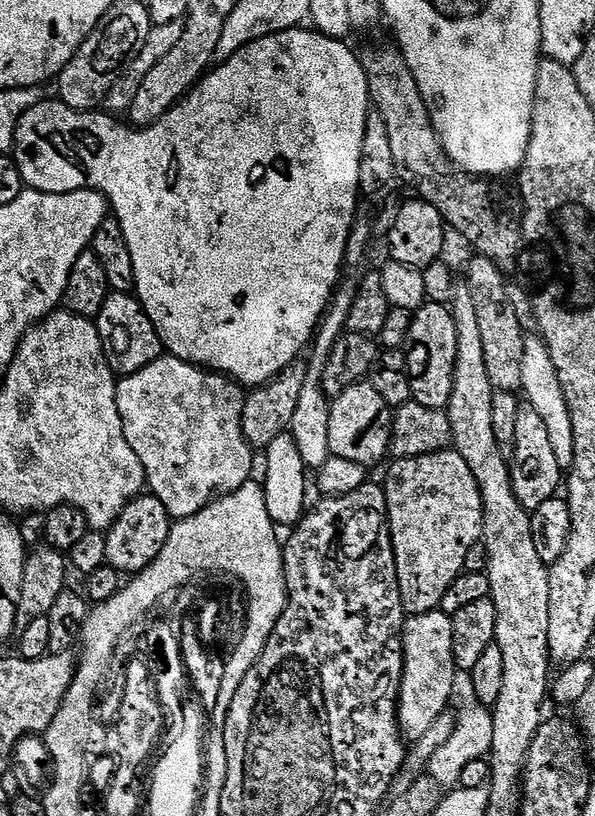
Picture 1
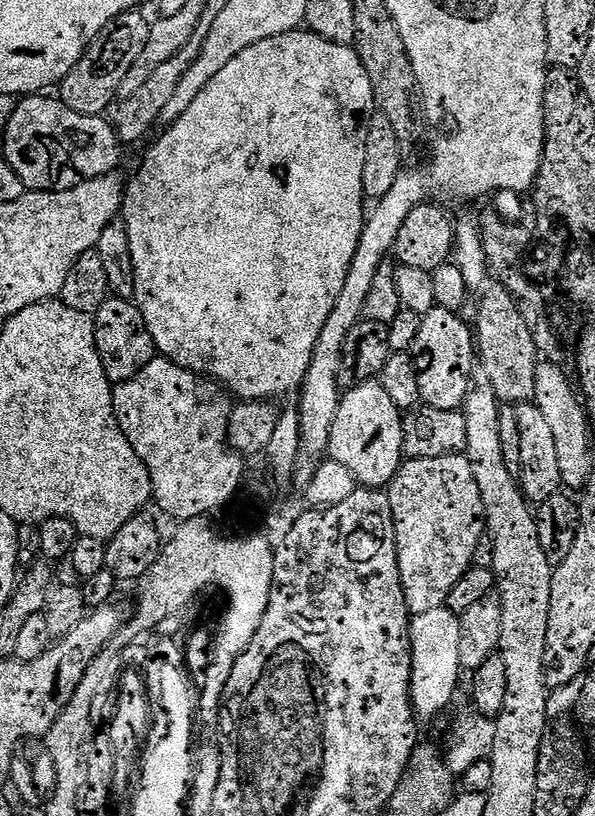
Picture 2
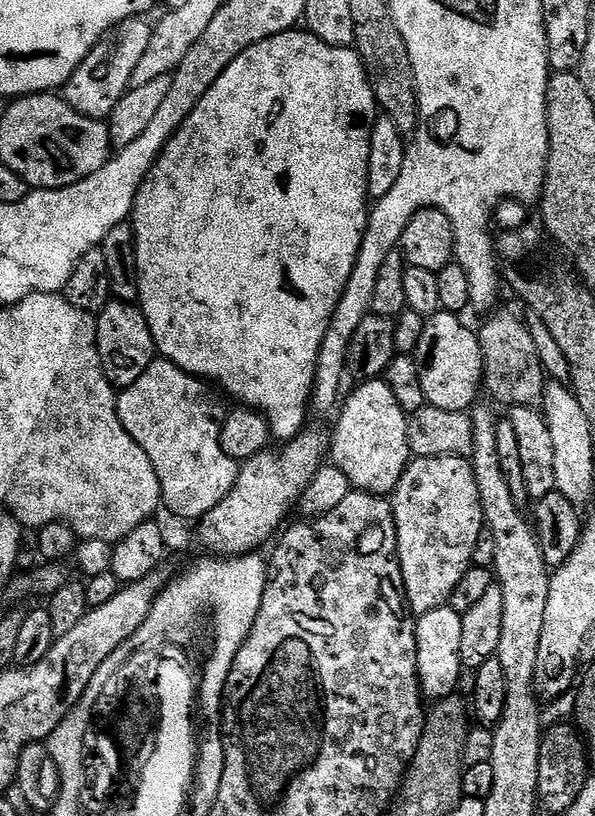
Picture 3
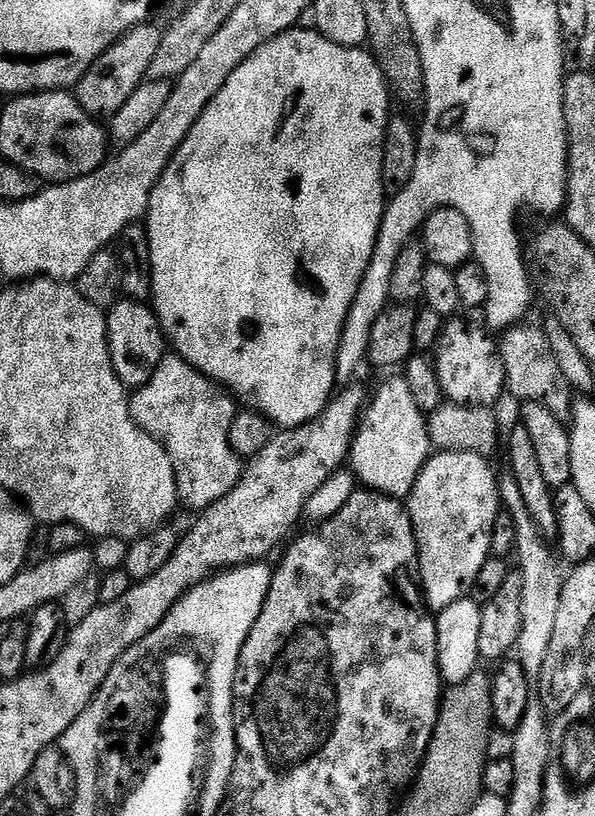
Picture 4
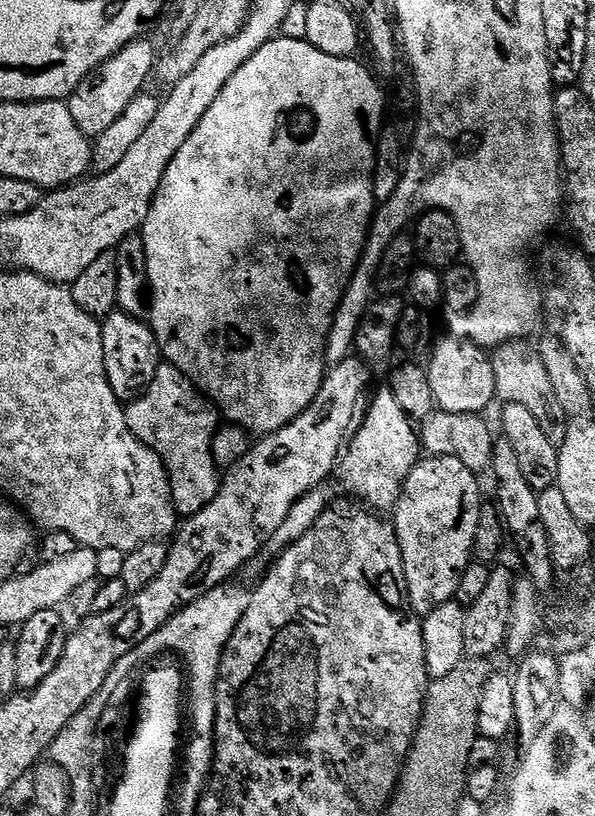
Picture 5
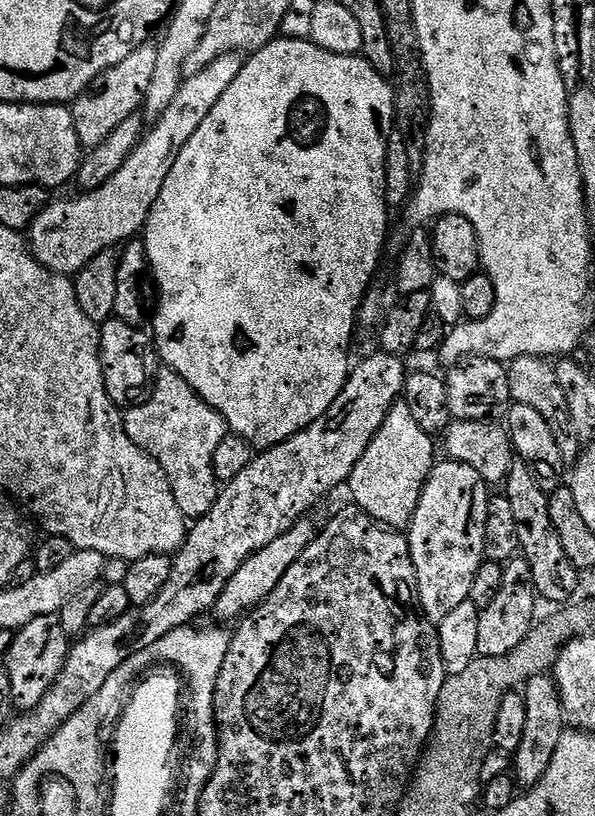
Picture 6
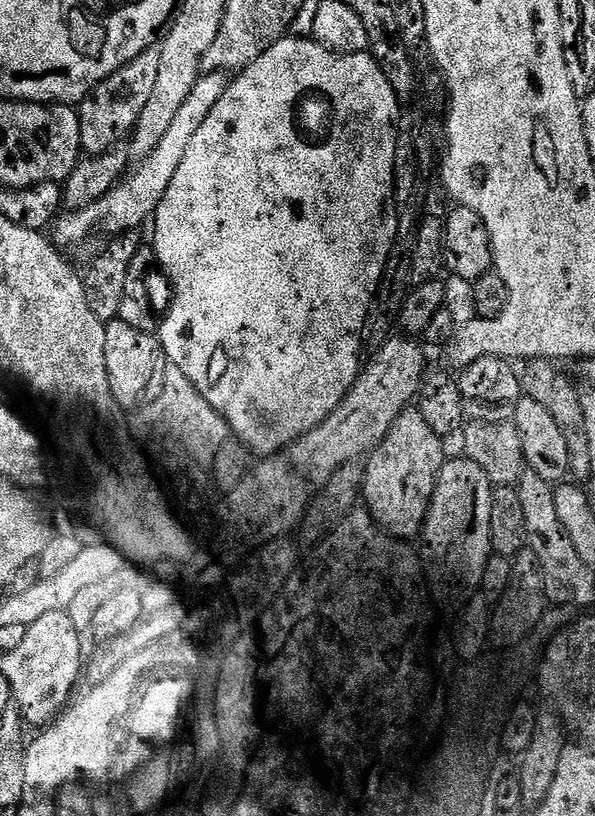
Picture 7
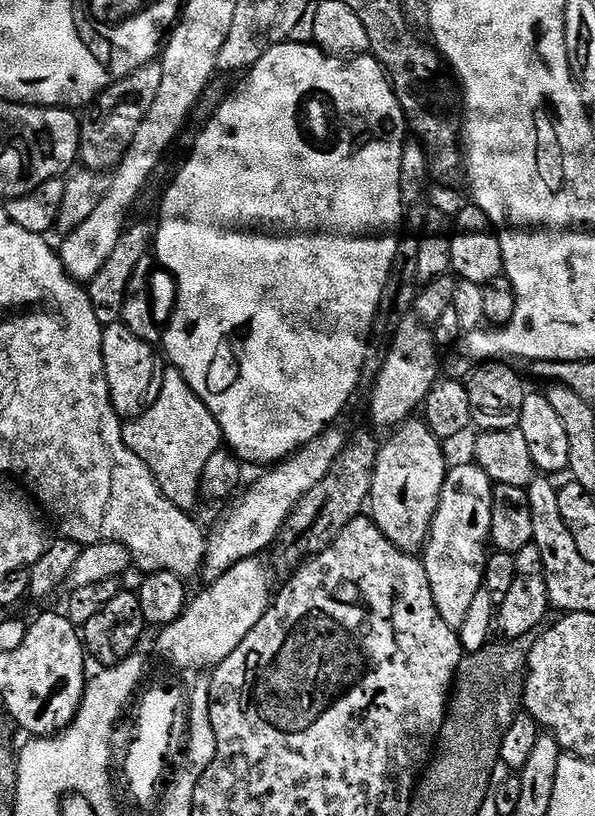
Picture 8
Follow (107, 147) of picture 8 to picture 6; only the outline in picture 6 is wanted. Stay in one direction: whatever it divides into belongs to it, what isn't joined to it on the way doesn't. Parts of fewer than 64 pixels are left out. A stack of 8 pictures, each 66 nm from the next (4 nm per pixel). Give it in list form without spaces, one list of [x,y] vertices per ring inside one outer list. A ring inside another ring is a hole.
[[[149,42],[138,46],[118,66],[110,66],[101,76],[95,76],[84,93],[71,101],[72,121],[76,124],[75,139],[84,143],[85,149],[98,146],[126,122],[126,118],[137,115],[143,109],[144,99],[154,79],[154,69],[158,66],[158,47]]]

